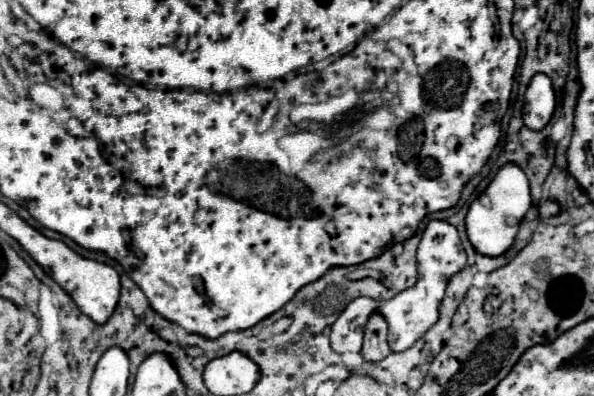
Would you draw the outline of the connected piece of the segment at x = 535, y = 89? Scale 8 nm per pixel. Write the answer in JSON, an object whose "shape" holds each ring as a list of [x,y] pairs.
{"shape":[[[534,75],[526,91],[526,113],[524,123],[532,131],[542,131],[554,113],[554,89],[546,75]]]}

